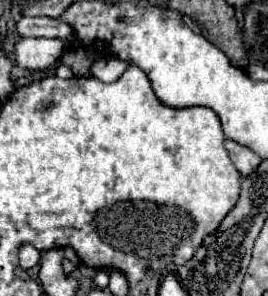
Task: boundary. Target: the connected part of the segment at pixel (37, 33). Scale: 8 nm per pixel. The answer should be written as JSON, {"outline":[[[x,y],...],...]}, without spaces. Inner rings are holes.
{"outline":[[[21,17],[17,21],[17,33],[21,37],[63,37],[77,43],[71,27],[53,17]]]}

